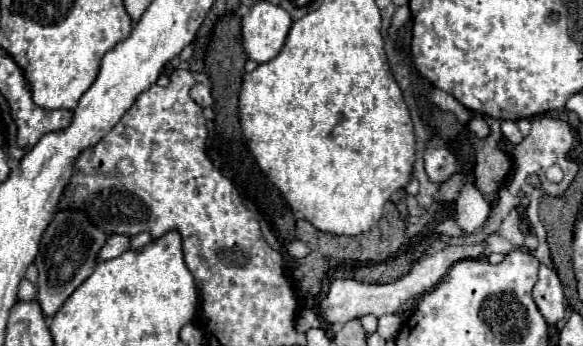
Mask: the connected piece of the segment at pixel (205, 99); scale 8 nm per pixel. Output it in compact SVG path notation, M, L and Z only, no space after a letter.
M195 84L191 88L191 98L201 106L201 108L211 108L213 106L213 98L211 98L211 88L203 86L203 84Z

